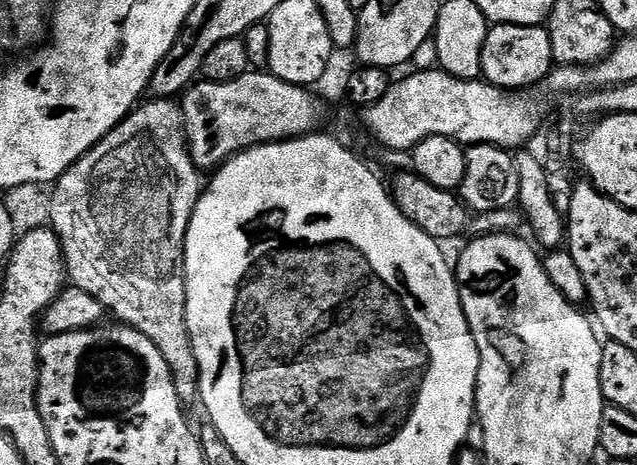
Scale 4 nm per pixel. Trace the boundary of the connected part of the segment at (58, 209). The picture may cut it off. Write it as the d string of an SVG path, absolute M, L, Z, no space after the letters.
M153 98L140 103L95 148L52 187L48 225L57 233L65 257L65 272L72 285L91 292L118 323L137 330L167 360L177 399L182 404L198 401L199 364L187 328L185 287L185 241L191 216L201 198L203 178L189 159L181 125L181 107L171 98Z

